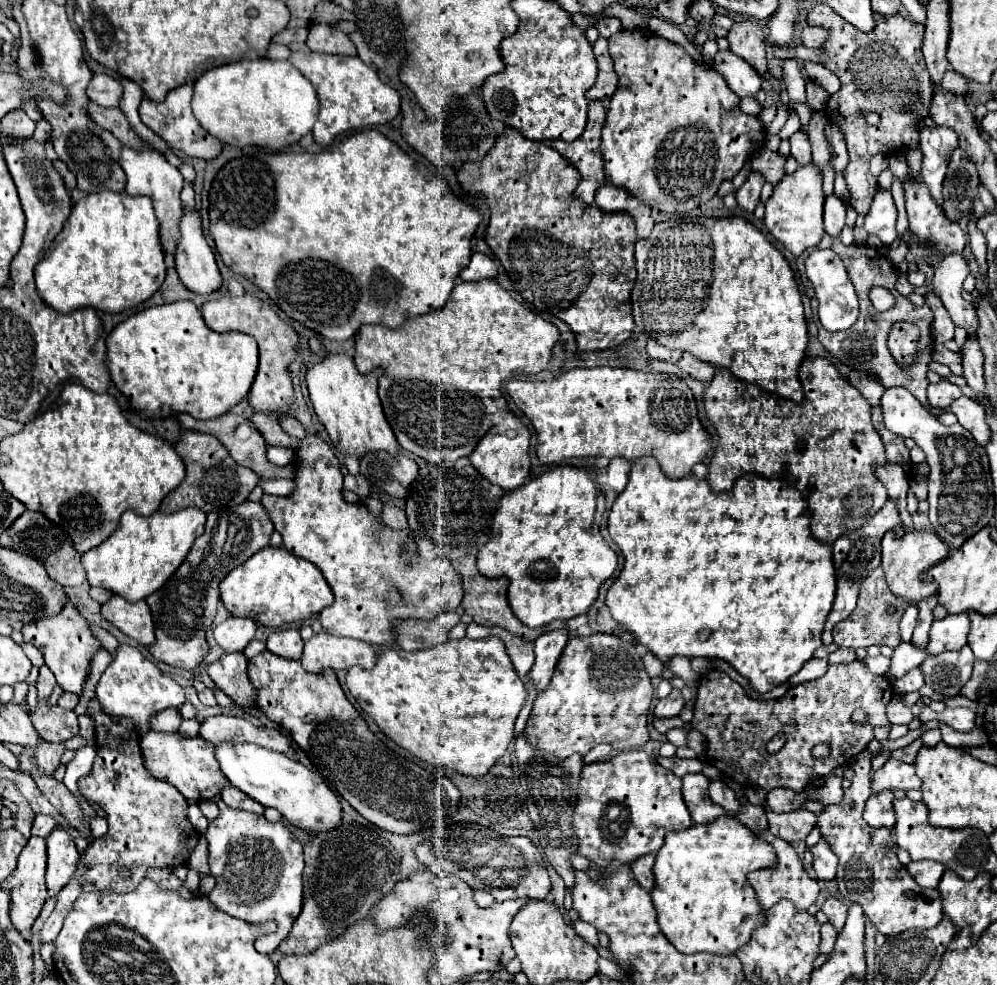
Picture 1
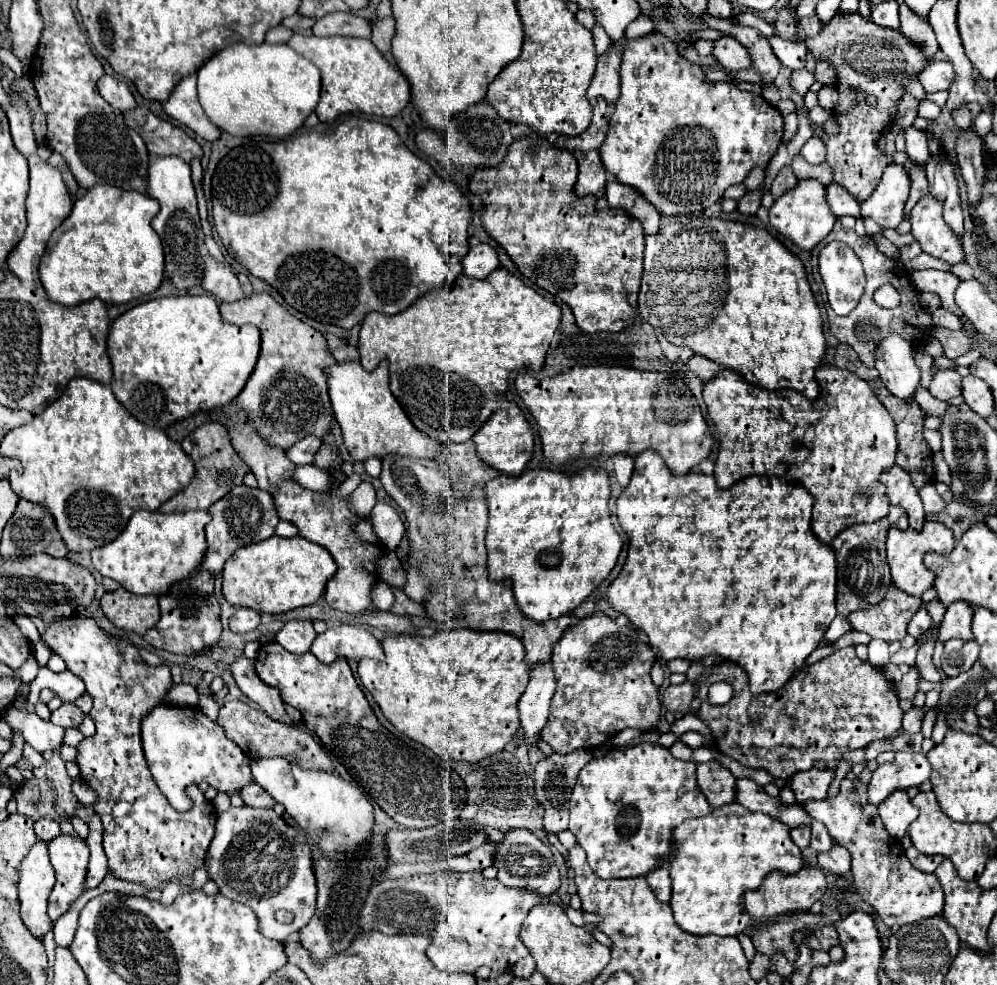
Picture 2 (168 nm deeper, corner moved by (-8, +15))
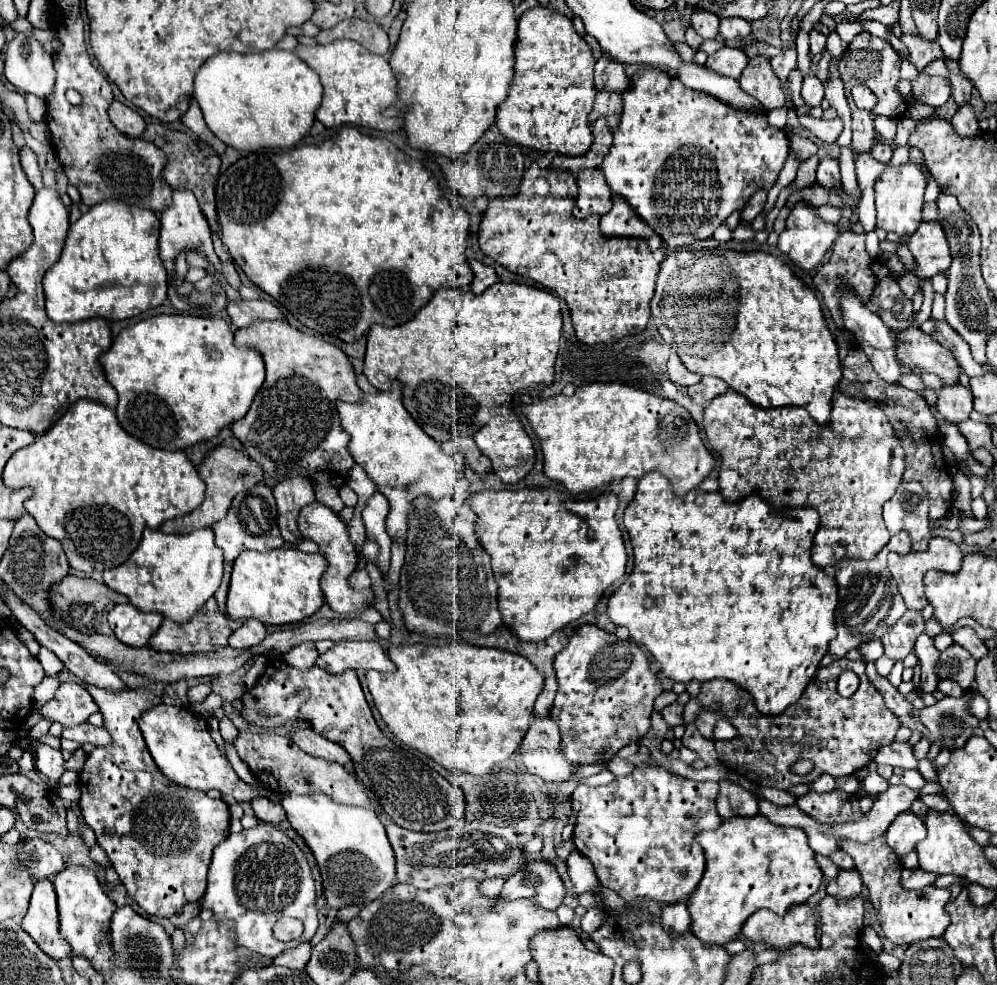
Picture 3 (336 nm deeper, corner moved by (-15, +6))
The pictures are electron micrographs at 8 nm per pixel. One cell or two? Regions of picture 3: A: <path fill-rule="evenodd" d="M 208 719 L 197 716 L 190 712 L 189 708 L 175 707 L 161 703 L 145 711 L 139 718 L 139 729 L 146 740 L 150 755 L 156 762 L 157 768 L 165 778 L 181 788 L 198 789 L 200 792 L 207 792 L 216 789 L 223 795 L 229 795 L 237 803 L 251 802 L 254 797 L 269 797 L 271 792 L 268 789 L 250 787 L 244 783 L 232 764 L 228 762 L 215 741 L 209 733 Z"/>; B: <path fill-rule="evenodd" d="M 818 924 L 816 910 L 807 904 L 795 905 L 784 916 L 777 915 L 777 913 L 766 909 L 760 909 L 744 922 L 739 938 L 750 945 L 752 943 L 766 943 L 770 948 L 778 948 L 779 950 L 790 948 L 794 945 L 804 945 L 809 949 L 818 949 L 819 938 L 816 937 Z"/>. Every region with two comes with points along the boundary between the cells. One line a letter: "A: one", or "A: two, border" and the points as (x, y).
A: one
B: one

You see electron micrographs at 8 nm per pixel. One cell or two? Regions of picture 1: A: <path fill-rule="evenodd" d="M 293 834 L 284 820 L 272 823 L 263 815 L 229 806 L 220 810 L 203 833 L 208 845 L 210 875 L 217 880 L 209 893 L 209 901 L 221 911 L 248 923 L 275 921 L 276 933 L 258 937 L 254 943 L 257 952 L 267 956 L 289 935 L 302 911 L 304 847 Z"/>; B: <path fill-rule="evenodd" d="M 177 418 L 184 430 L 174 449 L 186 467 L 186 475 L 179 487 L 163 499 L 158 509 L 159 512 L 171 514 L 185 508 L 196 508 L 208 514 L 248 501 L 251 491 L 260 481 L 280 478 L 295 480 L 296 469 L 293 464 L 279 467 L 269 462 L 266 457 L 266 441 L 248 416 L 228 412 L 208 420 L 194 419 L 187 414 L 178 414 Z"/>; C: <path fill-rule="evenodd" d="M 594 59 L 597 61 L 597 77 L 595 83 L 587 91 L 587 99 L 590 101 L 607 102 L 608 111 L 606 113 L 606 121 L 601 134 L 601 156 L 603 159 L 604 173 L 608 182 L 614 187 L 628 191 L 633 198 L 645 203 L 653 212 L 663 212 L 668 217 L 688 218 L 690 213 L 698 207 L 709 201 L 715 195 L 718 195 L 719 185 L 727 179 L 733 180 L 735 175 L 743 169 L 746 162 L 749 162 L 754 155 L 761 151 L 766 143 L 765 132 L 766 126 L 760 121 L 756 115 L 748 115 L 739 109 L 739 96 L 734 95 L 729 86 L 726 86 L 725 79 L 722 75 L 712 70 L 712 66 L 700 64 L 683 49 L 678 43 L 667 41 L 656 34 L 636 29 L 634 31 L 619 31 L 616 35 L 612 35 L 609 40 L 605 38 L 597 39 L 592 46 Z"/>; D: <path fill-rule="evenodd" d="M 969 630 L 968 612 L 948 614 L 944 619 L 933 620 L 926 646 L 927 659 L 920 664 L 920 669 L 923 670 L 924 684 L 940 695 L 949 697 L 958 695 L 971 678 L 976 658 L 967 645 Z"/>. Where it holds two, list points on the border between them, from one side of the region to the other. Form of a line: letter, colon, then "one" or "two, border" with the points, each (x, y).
A: one
B: two, border (184, 430), (188, 429), (212, 434), (235, 462), (252, 470), (260, 480)
C: two, border (608, 40), (607, 49), (617, 78), (617, 86), (606, 101)
D: two, border (966, 645), (958, 650), (944, 650), (935, 656), (927, 658)

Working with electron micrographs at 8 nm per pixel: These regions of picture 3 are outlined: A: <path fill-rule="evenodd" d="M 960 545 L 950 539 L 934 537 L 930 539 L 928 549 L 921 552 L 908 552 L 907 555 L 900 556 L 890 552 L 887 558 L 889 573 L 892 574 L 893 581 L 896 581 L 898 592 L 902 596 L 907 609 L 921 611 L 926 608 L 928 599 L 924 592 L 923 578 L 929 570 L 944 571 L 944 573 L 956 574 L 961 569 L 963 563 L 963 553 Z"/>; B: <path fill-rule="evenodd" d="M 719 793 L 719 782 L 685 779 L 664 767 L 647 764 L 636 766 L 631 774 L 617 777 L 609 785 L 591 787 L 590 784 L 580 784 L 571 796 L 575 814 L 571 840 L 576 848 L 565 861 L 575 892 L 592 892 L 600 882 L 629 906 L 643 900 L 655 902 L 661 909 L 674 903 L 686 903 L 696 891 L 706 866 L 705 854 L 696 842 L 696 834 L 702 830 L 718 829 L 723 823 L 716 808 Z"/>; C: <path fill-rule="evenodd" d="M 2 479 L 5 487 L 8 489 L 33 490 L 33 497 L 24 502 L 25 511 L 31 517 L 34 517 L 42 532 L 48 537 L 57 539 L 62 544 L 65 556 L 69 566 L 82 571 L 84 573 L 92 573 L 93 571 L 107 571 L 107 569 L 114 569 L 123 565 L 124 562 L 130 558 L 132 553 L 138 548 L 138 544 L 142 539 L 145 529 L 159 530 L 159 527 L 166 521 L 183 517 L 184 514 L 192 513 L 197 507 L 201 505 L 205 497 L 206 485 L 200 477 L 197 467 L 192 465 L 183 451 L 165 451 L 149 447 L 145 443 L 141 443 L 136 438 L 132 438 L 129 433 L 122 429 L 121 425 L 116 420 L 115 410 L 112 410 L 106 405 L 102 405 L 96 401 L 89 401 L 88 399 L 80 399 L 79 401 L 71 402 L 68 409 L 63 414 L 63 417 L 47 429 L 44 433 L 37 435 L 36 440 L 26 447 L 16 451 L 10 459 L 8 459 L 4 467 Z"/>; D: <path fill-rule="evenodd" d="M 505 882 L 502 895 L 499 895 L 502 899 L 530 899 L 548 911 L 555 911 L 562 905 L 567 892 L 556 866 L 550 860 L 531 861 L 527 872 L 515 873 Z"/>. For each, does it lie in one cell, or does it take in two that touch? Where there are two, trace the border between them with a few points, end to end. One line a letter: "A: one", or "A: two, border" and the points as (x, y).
A: one
B: two, border (575, 849), (579, 850), (589, 860), (599, 881)
C: one
D: one

